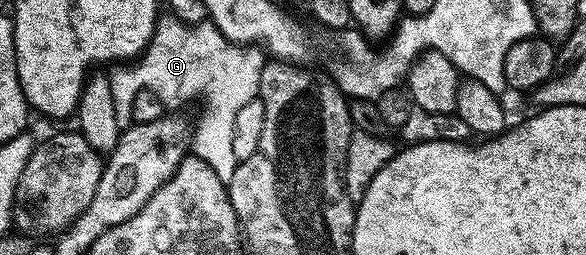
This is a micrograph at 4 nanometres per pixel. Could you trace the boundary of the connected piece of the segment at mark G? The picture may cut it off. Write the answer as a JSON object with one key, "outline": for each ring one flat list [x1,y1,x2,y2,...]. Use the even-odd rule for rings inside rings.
{"outline":[[172,16,160,17,155,27,153,40,147,46,147,51,144,52,142,58,134,64,127,64,116,69,119,71,110,75,117,120,123,128,130,127,133,122,131,117,135,114,135,101,138,98,140,101,149,93,157,96,167,108,187,106,198,98,204,98,207,103,203,106,203,119,199,122,199,130,197,126,193,134,193,154,205,164,209,164,209,168,213,168,213,172,223,182,230,184,240,164,233,153,233,128,237,125,237,112,241,112,245,104,253,104,253,100,259,97,261,72,264,65,265,54,262,49,236,46,213,25,187,26]]}

